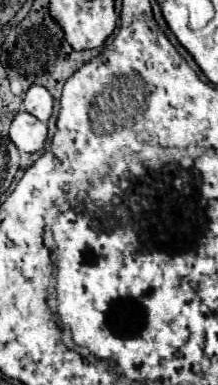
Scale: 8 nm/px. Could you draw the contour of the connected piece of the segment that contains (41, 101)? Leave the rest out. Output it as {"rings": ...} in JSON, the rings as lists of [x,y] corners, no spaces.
{"rings":[[[31,86],[25,92],[23,98],[23,108],[33,114],[35,118],[47,122],[51,116],[51,108],[53,108],[53,98],[49,94],[49,90],[45,90],[45,86]]]}

